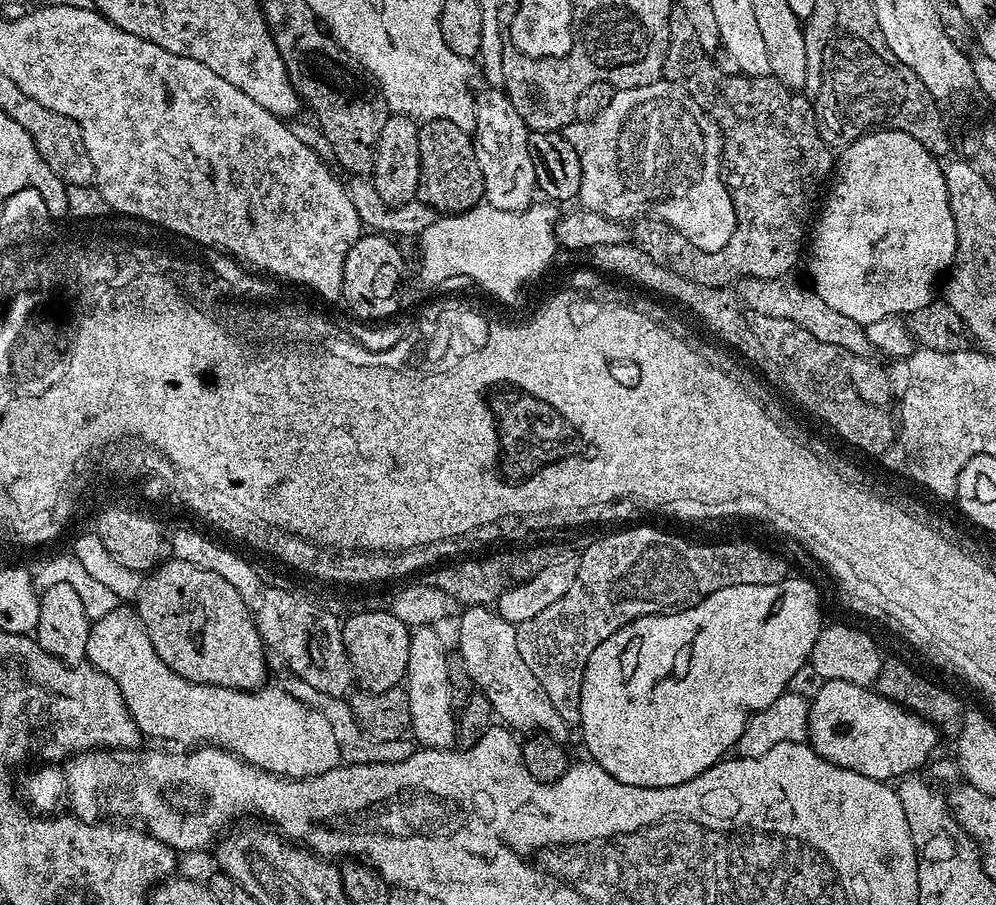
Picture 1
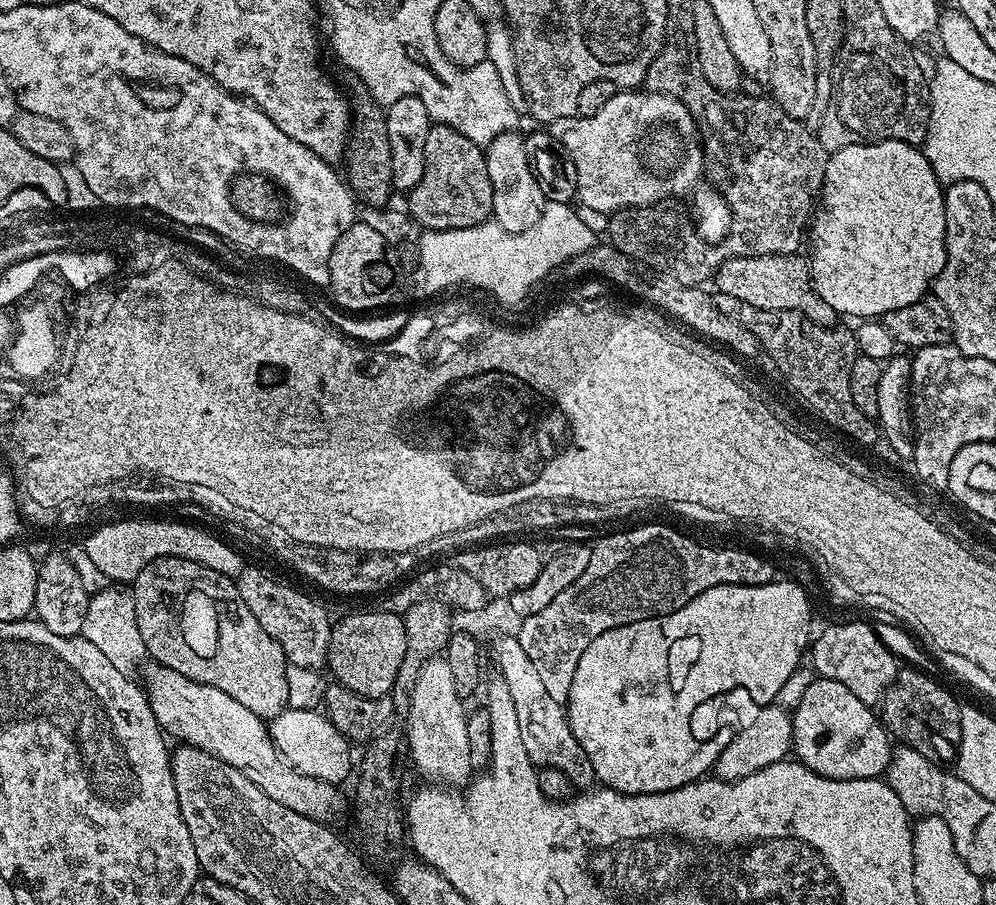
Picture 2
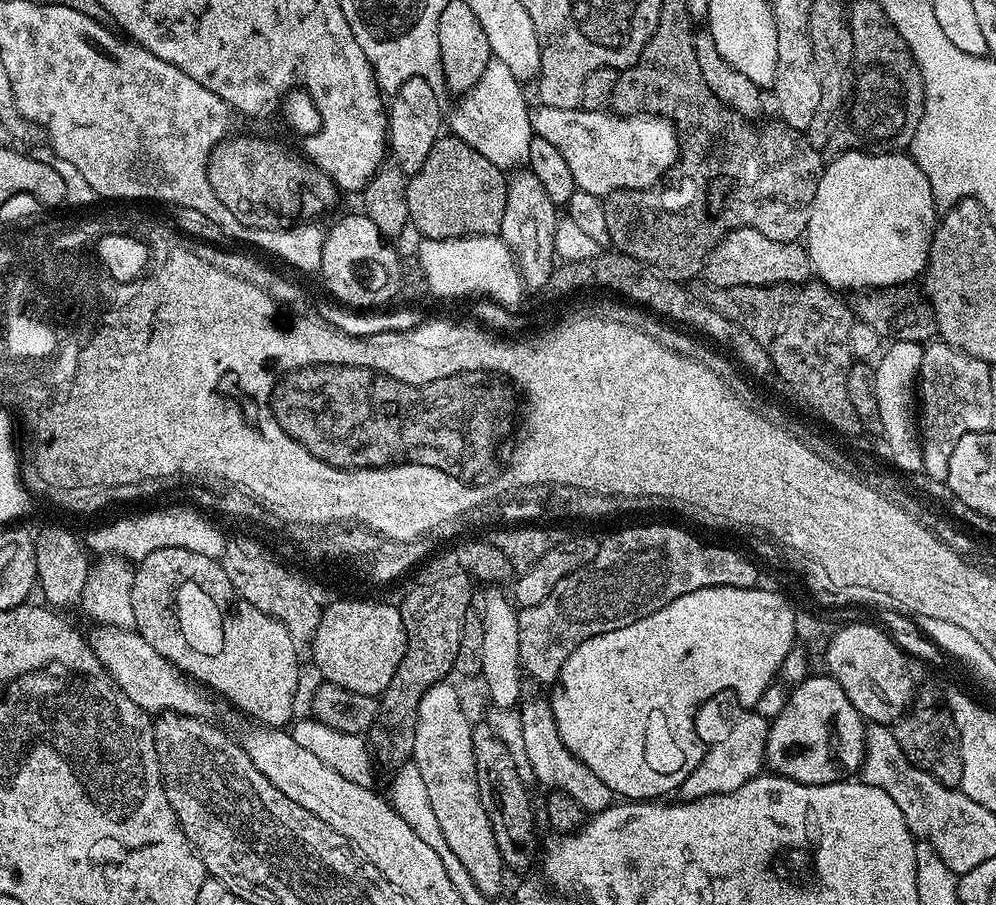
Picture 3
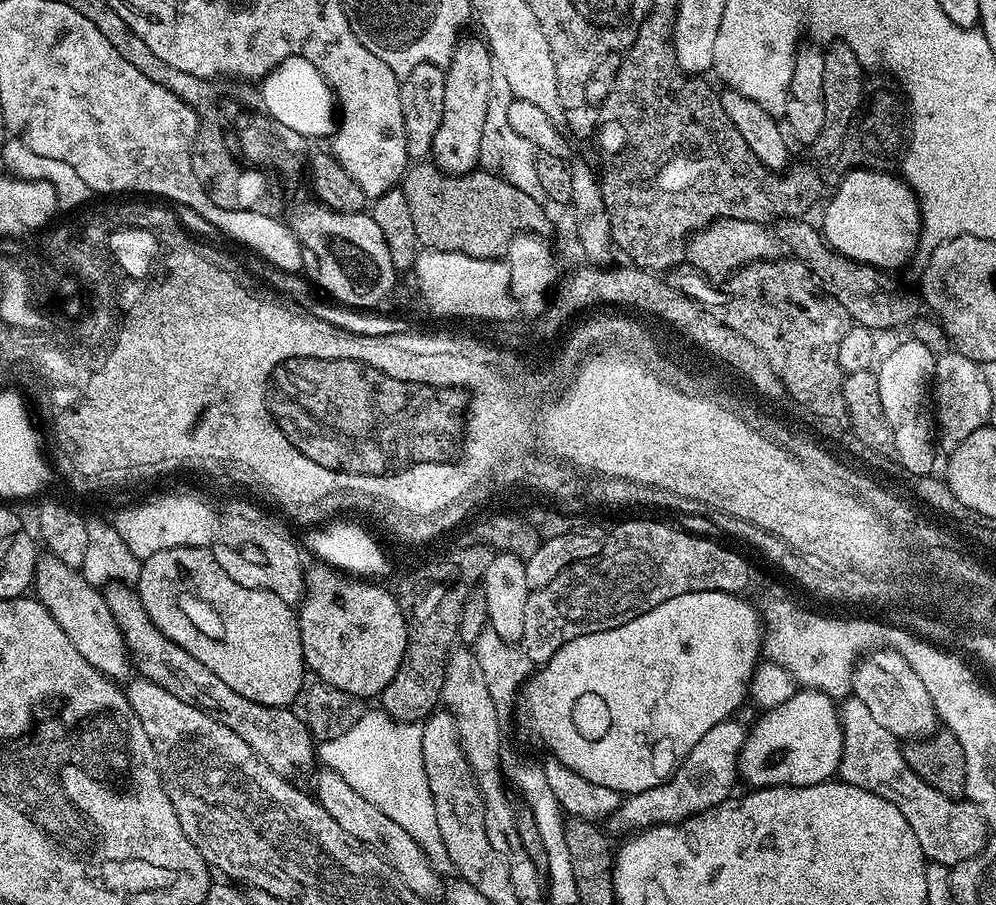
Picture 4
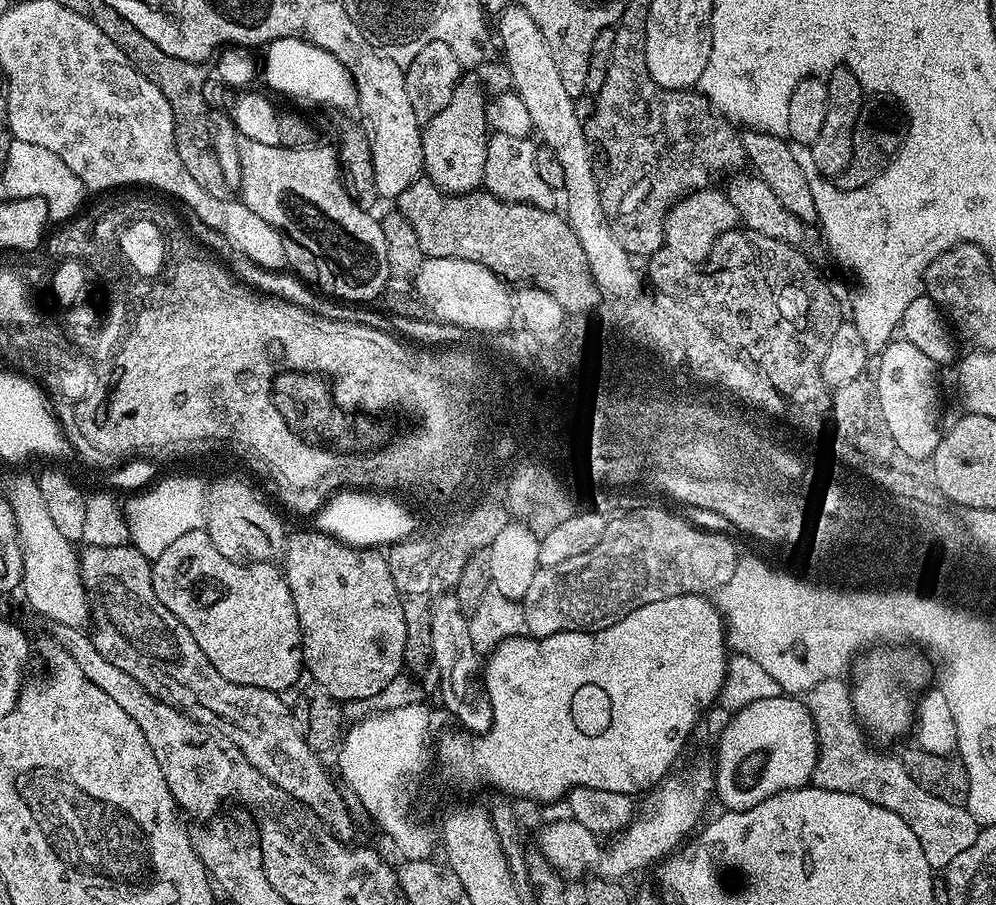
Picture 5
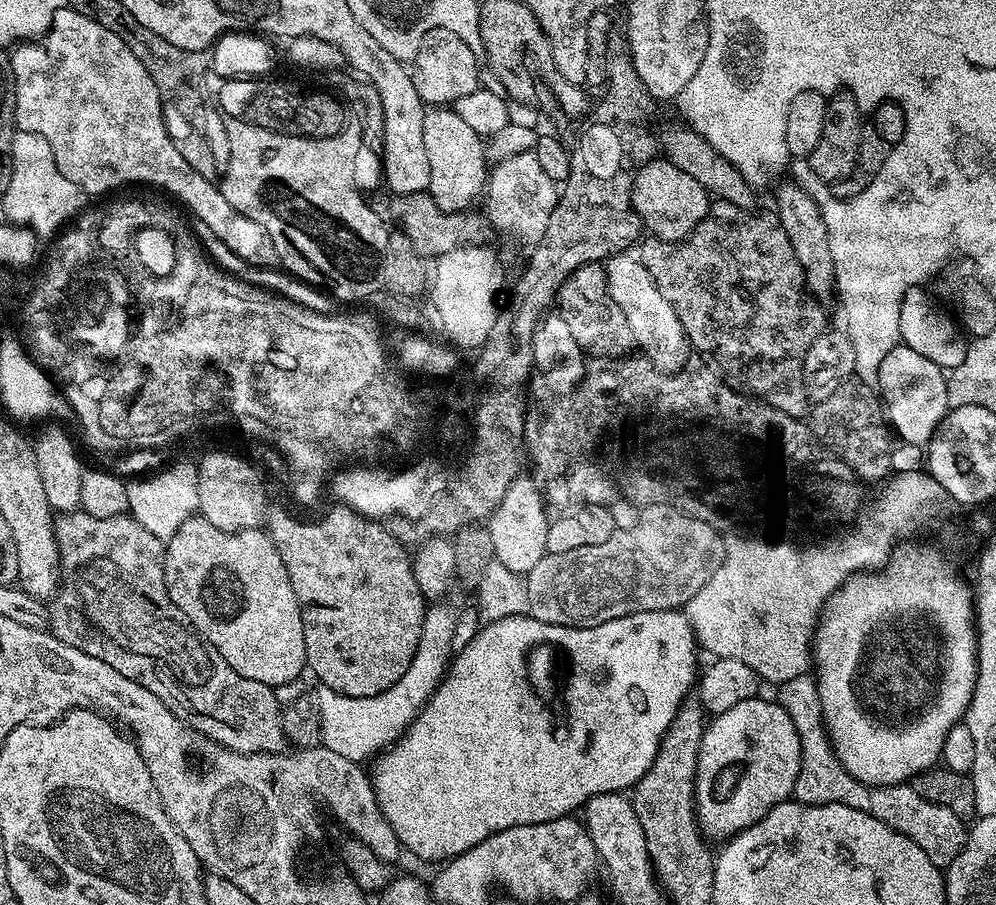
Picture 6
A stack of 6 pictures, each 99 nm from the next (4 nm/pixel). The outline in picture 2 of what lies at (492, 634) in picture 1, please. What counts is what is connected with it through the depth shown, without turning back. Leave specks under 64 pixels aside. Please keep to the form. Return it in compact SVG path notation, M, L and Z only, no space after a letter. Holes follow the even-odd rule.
M501 636L496 644L495 671L506 682L510 690L510 702L514 706L514 714L518 722L518 730L522 734L522 746L526 746L526 754L530 754L537 769L553 768L562 770L566 778L570 778L573 789L588 790L597 783L594 766L590 766L590 758L582 746L578 746L578 738L574 738L574 730L570 730L570 722L565 705L554 702L542 678L538 678L538 669L534 662L522 650L519 639L514 636Z

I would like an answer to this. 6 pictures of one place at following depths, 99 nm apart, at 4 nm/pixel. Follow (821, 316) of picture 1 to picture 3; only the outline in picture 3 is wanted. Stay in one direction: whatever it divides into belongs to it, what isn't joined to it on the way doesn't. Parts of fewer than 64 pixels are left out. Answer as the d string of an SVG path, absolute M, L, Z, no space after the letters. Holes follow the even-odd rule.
M734 228L717 242L718 247L708 273L716 284L738 284L752 281L759 287L778 284L803 284L813 275L807 247L803 243L787 240L778 242L766 238L753 228Z

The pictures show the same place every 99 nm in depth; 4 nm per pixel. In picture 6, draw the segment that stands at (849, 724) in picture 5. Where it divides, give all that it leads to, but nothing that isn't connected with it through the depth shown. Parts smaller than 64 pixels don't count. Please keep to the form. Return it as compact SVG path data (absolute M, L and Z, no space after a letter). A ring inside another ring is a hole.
M805 674L788 680L779 685L778 692L778 702L786 710L786 714L790 714L790 722L794 722L794 730L798 730L802 746L800 769L792 791L795 799L801 804L854 806L854 810L862 810L862 814L870 814L886 822L886 826L906 834L910 842L918 842L918 846L926 850L926 858L930 858L930 862L934 862L934 866L941 870L947 869L954 858L958 858L958 854L964 849L966 824L958 814L954 814L954 810L946 810L946 806L926 802L926 798L922 798L922 794L918 794L911 783L875 788L858 782L858 778L854 778L842 766L824 728L822 702L816 689L816 681L811 675Z

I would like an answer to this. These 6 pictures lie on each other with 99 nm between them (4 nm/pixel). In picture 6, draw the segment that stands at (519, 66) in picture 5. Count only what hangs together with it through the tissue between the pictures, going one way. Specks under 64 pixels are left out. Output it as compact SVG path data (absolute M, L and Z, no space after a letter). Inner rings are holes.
M610 255L606 260L604 273L608 279L610 298L614 298L614 302L618 302L618 307L622 309L622 314L626 314L630 330L634 330L635 347L657 366L675 369L682 364L680 362L684 355L690 352L684 327L674 306L670 306L670 302L662 298L662 290L658 290L654 278L650 278L650 270L646 270L646 266L635 255L630 255Z

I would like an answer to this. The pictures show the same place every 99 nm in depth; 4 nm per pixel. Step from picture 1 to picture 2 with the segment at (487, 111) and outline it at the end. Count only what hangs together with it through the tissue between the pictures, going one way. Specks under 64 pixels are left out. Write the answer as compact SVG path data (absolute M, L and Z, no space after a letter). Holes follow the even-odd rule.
M513 130L498 134L498 138L494 138L494 142L486 146L484 153L486 174L490 174L490 186L494 190L492 216L495 223L511 232L522 232L534 226L534 222L538 222L538 218L544 212L546 203L528 161L524 136L518 133L519 131Z

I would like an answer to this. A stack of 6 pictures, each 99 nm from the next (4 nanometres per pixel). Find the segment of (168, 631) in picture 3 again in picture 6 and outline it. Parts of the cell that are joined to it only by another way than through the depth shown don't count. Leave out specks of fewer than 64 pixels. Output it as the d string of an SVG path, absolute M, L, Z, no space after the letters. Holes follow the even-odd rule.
M197 514L189 517L178 526L178 530L166 542L164 549L164 581L166 582L166 594L170 594L170 602L182 610L182 614L189 624L196 629L201 640L208 647L213 648L222 659L229 664L242 678L254 678L254 682L281 686L288 684L291 680L296 680L300 676L300 671L305 671L308 659L306 658L306 638L304 637L304 623L300 613L300 603L298 598L294 598L294 586L290 586L290 574L286 574L286 566L282 562L282 554L274 546L274 542L268 537L267 531L260 528L247 528L241 532L223 532L216 526L210 526L203 516Z

